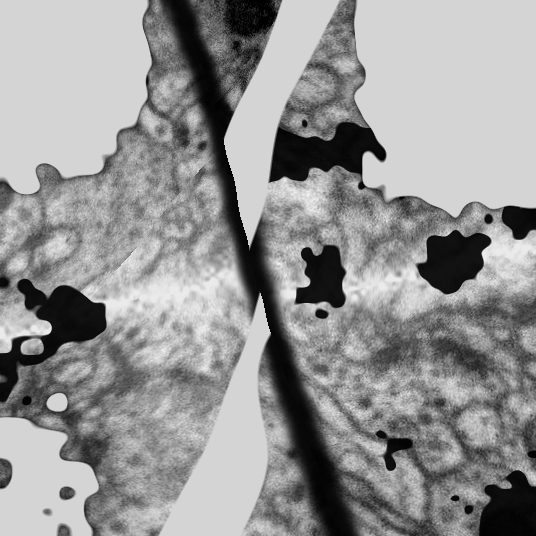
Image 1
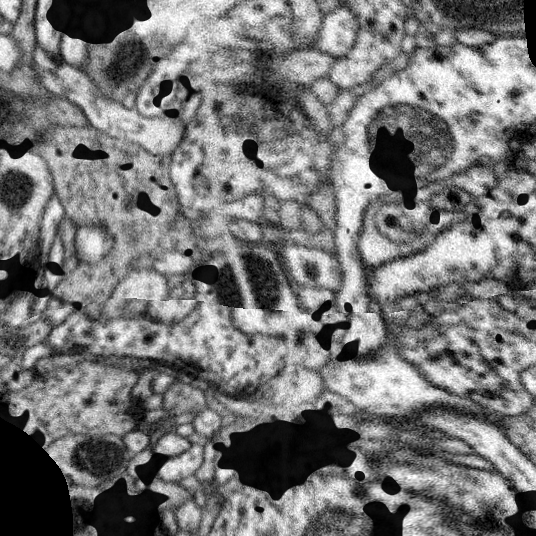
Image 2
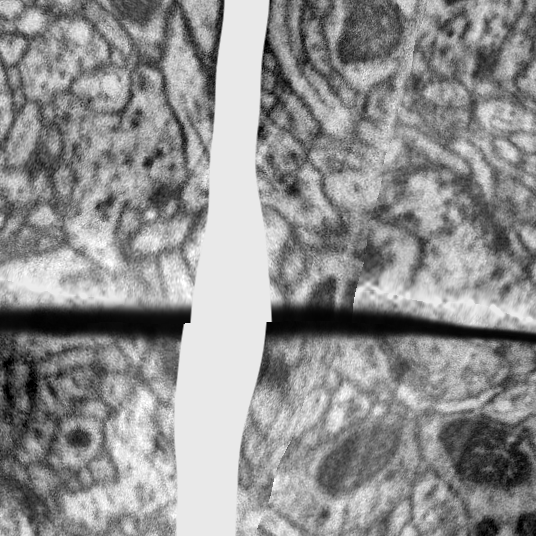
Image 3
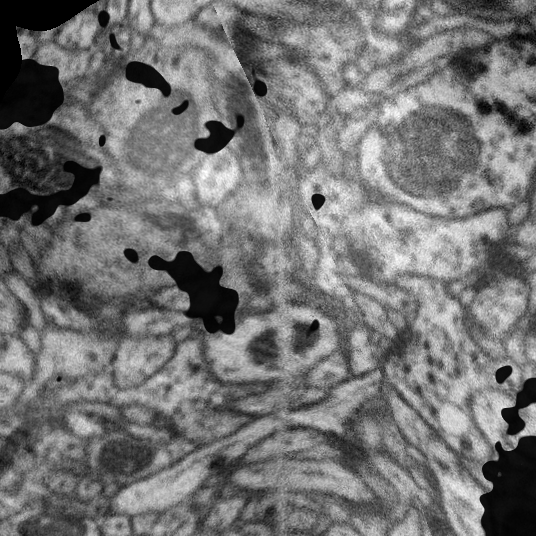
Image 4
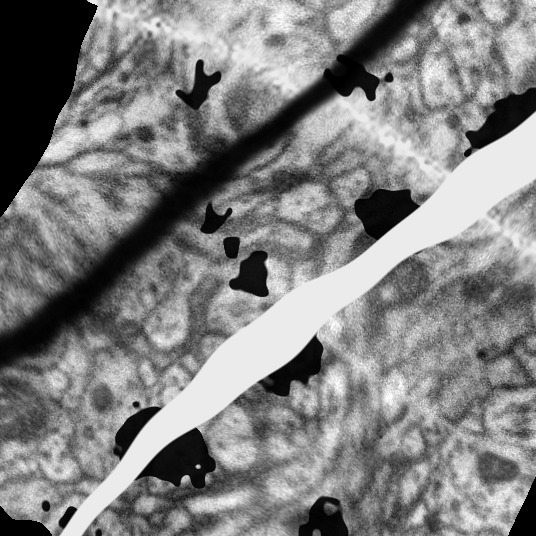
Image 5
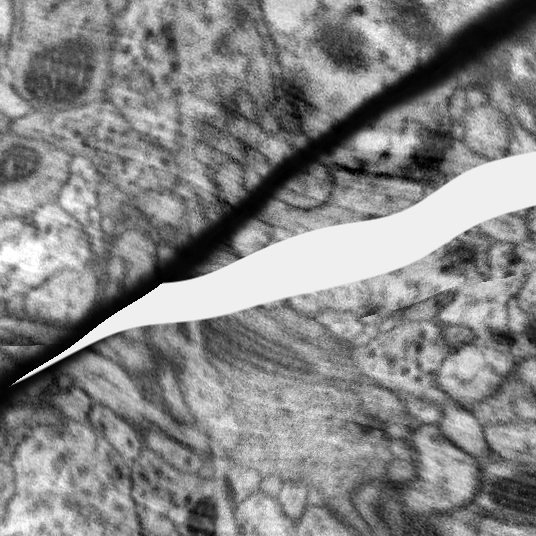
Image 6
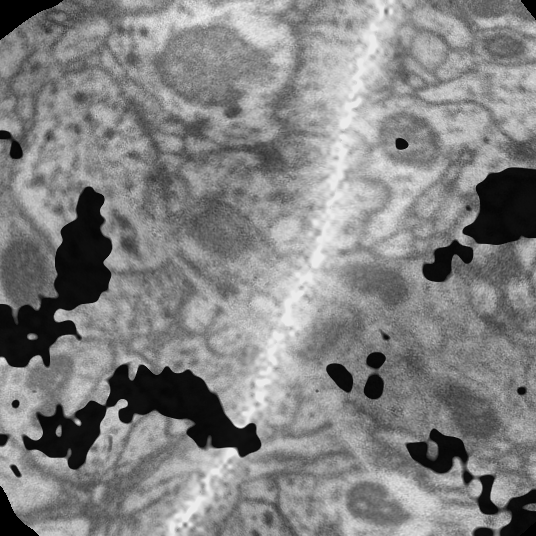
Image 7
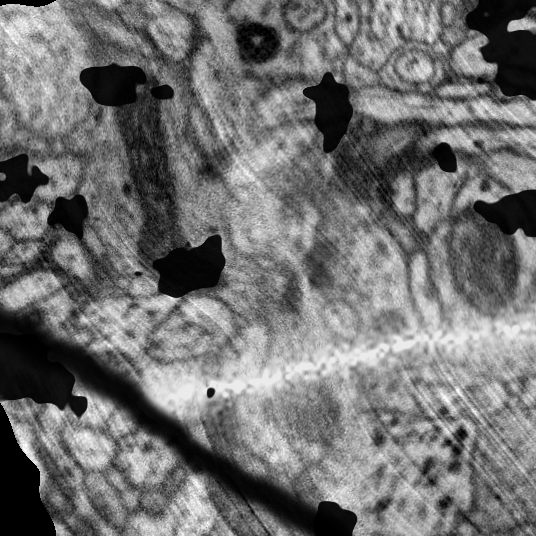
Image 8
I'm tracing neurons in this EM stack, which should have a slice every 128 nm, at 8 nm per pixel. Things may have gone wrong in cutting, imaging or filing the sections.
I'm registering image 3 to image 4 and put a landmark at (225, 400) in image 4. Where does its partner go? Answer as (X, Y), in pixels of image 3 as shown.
(405, 221)

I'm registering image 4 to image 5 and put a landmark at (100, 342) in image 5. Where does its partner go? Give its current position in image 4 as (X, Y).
(175, 232)

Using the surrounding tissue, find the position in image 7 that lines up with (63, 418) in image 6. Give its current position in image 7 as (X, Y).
(225, 518)

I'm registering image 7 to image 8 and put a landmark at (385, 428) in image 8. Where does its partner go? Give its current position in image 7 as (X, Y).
(123, 247)

